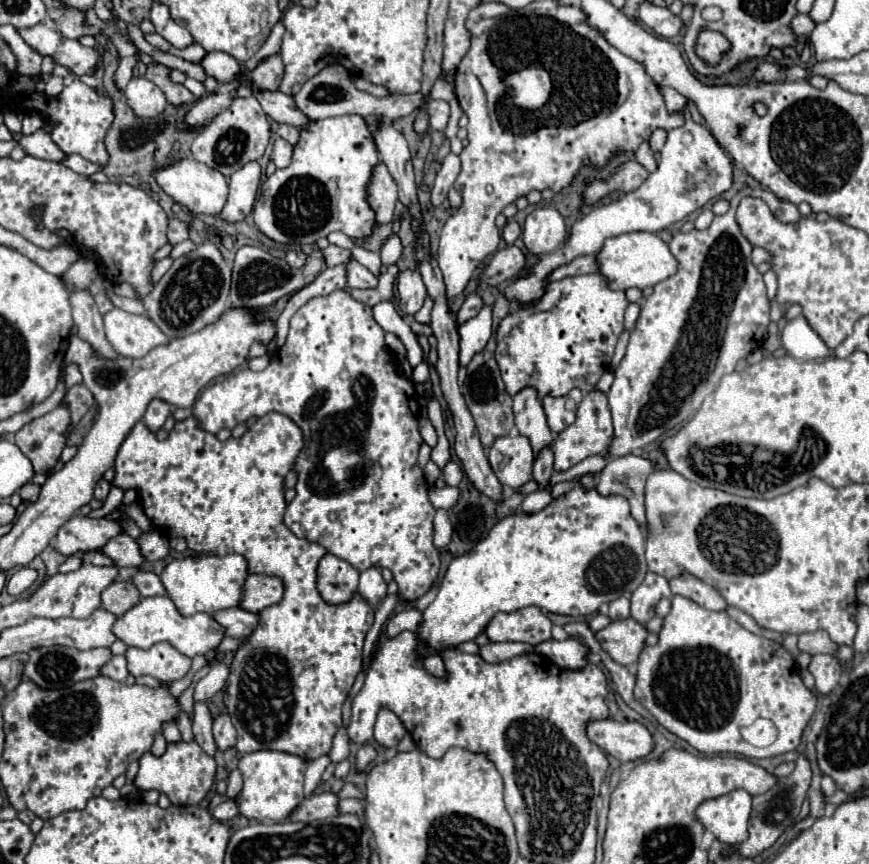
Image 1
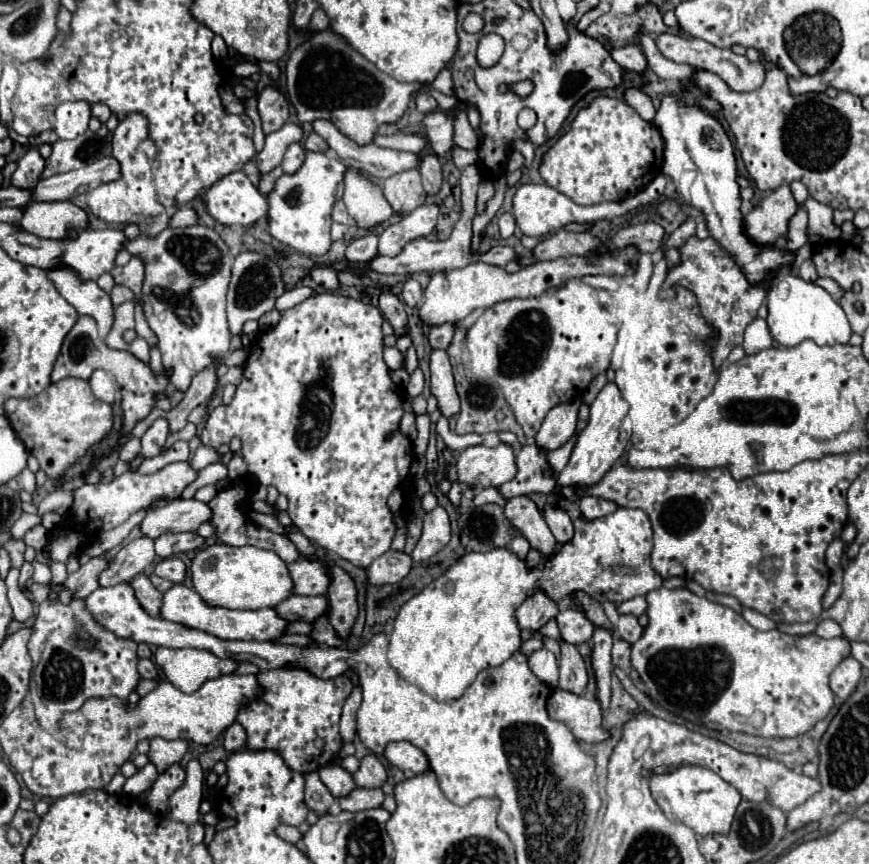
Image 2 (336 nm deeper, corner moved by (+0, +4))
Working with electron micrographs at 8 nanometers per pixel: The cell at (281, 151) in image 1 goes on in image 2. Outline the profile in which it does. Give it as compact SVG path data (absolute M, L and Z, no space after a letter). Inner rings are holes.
M294 143L294 145L290 145L288 151L284 153L284 159L282 159L280 167L282 167L284 173L292 175L292 173L296 173L296 171L302 167L304 159L306 159L306 151L304 151L304 147L302 147L300 143Z

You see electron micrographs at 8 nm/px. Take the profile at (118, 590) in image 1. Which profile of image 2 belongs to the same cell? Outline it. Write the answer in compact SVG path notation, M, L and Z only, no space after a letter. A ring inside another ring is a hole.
M138 575L136 579L132 579L130 583L136 591L136 597L138 601L142 603L142 607L152 615L152 617L158 617L160 615L160 609L162 609L162 593L150 583L150 579L146 575Z

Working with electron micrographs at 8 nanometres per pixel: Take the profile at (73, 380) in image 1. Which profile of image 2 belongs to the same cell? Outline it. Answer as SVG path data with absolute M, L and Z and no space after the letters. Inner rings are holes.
M76 377L50 383L42 393L28 399L6 399L4 413L26 449L38 459L40 469L54 481L62 479L66 469L92 445L104 441L114 427L112 407L92 395L88 381Z

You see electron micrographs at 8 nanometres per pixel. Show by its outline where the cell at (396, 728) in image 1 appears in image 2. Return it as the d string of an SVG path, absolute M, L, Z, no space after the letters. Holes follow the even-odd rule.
M406 741L388 743L384 755L386 755L386 759L388 759L394 767L398 767L398 769L402 769L402 771L410 771L410 773L414 773L414 775L420 775L420 773L424 773L424 771L428 769L428 759L426 759L426 755L424 755L418 747L410 745L410 743L406 743Z

